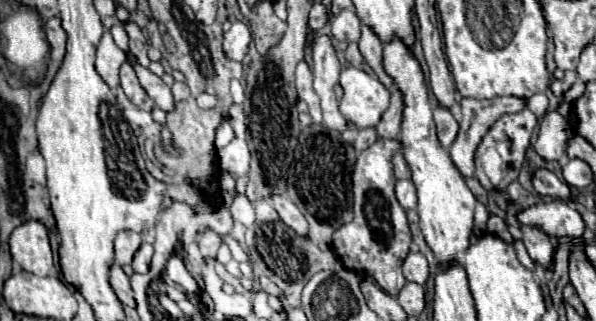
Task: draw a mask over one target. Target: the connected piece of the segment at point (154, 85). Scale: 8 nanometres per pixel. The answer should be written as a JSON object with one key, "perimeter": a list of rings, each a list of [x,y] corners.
{"perimeter":[[[128,54],[128,62],[134,66],[138,80],[142,84],[142,88],[146,90],[146,94],[156,102],[156,106],[164,112],[172,112],[174,110],[174,96],[170,92],[170,88],[162,82],[162,78],[158,78],[156,74],[152,74],[148,68],[142,68],[140,64],[136,64],[136,60]]]}

